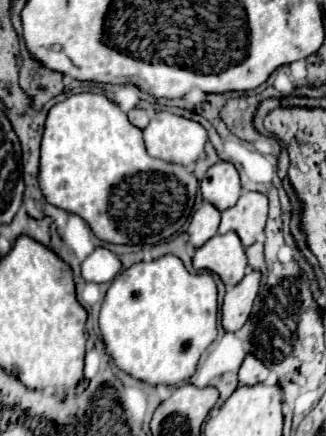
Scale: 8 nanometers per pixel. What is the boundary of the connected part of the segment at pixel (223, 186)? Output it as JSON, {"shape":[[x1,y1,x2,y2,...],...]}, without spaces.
{"shape":[[216,162,208,168,206,176,200,182,200,190,204,200,212,202,216,208,226,210,236,204,240,196,240,174,230,162]]}

